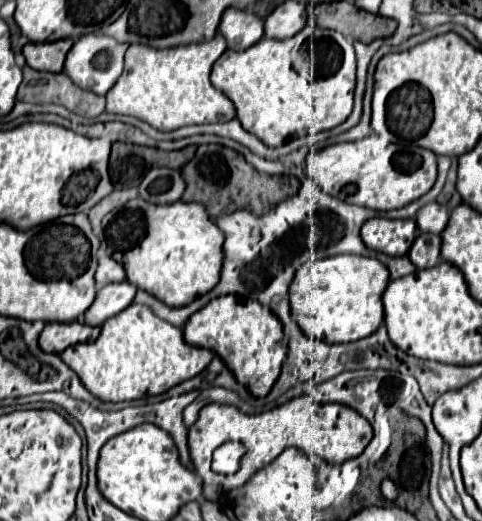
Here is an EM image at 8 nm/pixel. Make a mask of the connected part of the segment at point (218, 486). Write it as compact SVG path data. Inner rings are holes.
M309 394L297 396L273 410L263 414L243 414L235 406L225 404L207 404L199 410L195 424L189 428L189 454L195 466L197 476L203 482L203 494L207 500L219 500L223 492L239 488L245 484L251 474L259 468L267 466L273 458L277 458L285 448L295 446L309 456L323 458L329 464L343 464L359 456L365 446L371 442L373 430L365 418L361 418L355 410L341 404L315 404ZM231 438L239 438L239 442L247 448L245 456L241 458L241 466L235 474L215 474L211 470L211 454L221 444L229 442Z

